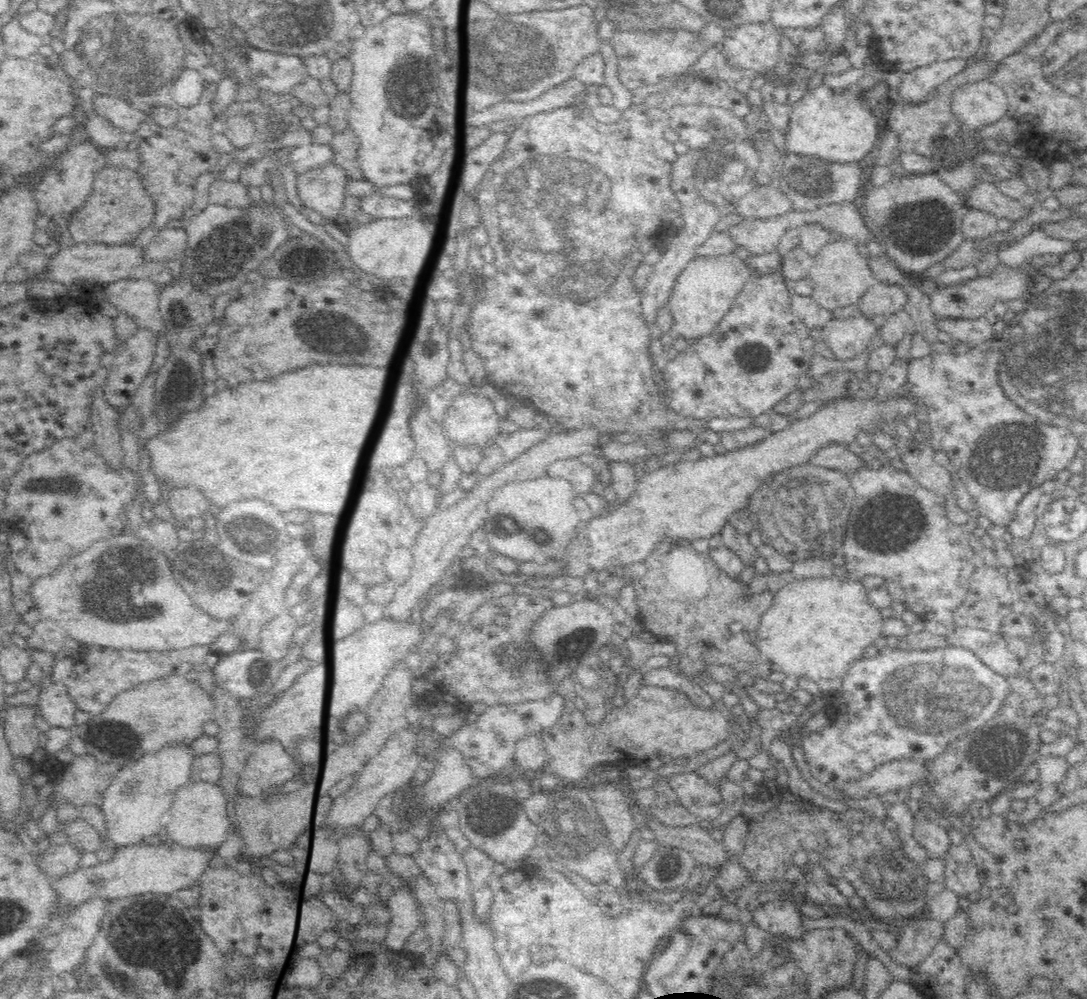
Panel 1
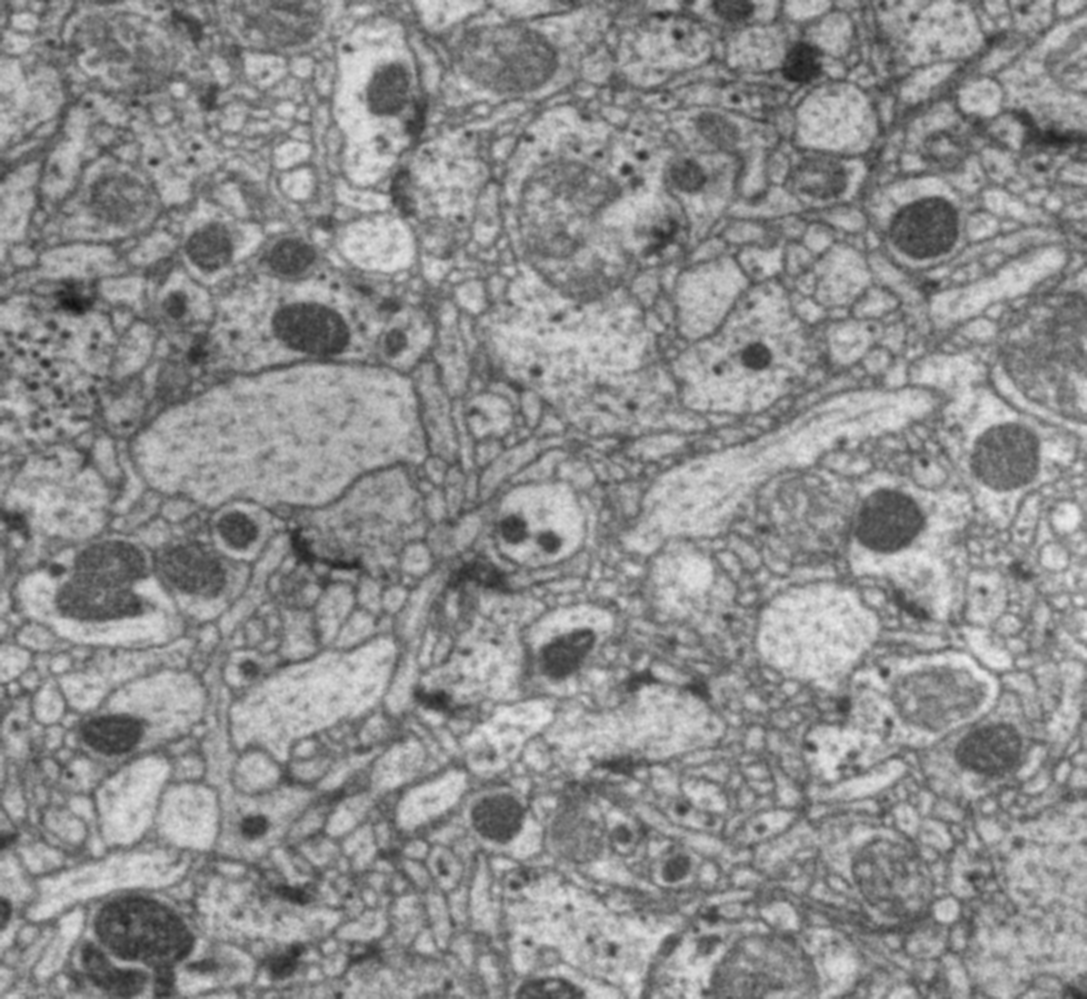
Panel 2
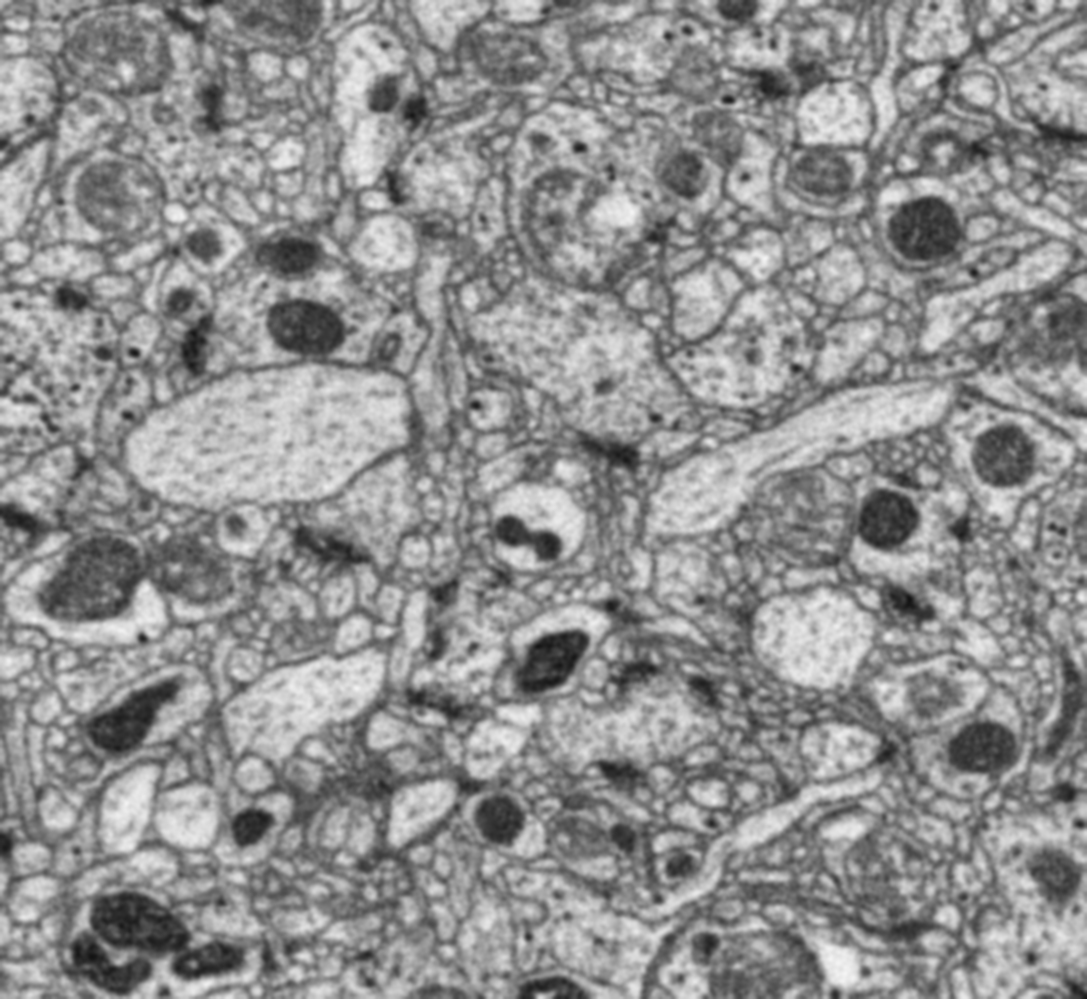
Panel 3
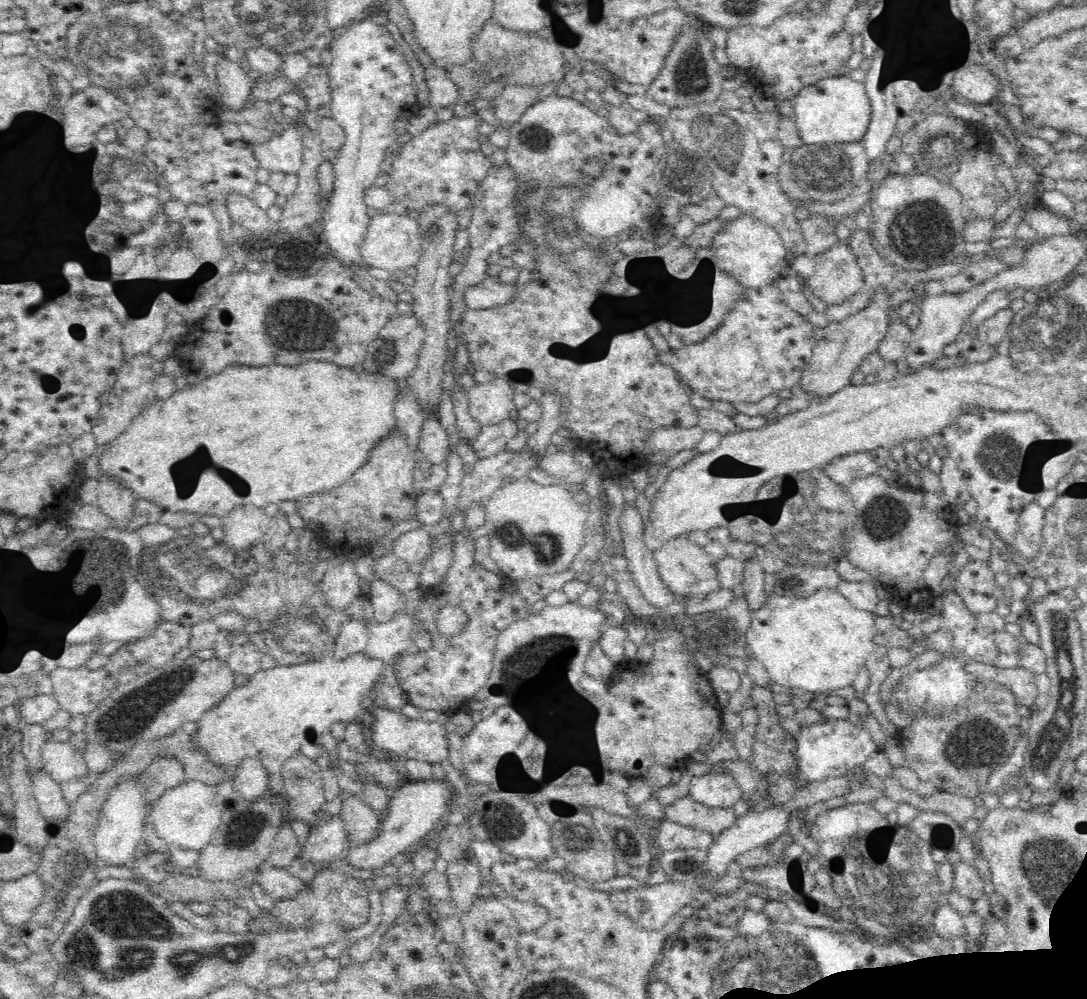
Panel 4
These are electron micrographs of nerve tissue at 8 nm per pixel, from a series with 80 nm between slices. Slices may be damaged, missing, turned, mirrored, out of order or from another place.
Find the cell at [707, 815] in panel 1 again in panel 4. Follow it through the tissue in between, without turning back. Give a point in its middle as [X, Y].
[720, 790]

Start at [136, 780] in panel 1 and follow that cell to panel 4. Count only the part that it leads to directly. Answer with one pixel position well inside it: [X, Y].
[119, 831]

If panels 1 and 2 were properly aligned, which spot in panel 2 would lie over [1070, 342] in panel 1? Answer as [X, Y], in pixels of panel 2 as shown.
[1071, 342]

